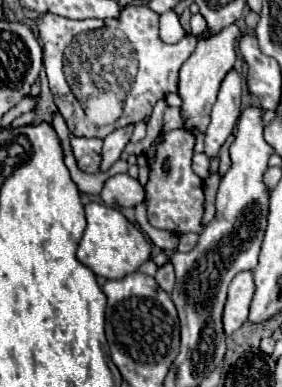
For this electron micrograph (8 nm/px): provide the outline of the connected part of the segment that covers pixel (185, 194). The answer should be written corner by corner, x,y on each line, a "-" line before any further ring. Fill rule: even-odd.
172,130
166,134
166,140
156,150
156,160
152,162
150,180
146,186
148,196
148,220
154,228
174,232
178,236
186,232
202,232
202,214
204,214
204,190
202,178
192,172
192,148
194,136
186,130

